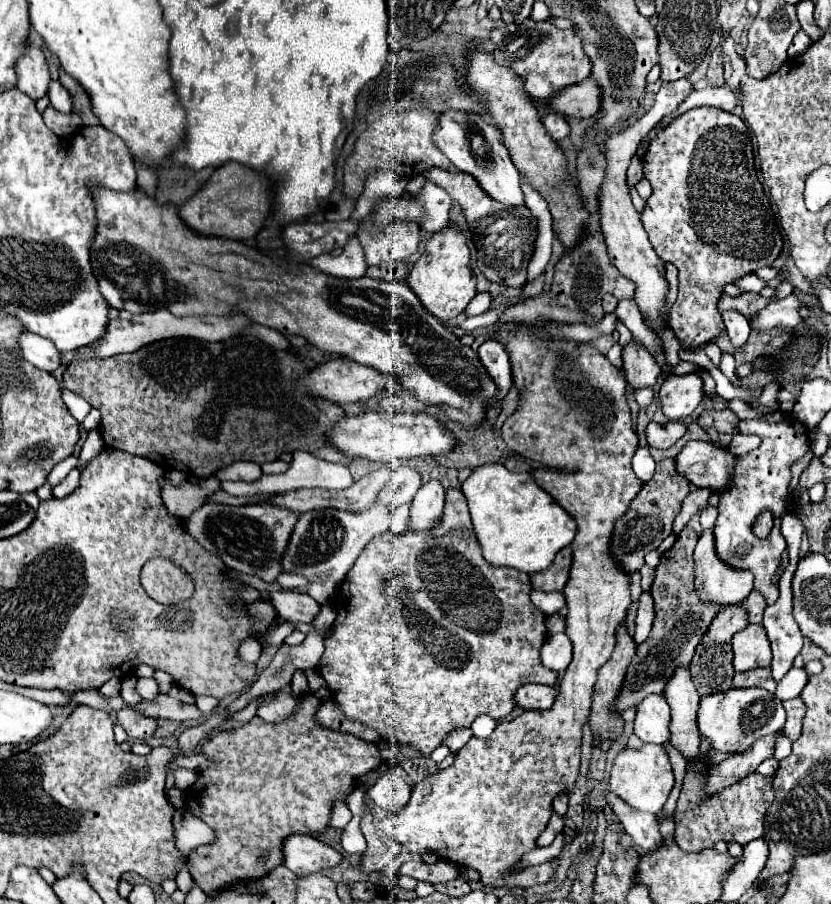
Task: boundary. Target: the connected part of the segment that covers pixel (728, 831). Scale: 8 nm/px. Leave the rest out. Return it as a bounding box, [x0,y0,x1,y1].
[673,762,773,852]

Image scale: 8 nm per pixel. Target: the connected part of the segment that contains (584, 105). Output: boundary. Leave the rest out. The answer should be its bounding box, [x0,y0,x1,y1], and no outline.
[551,78,601,118]

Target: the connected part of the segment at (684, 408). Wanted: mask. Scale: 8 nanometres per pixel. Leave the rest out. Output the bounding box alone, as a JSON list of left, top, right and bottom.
[659,372,703,420]

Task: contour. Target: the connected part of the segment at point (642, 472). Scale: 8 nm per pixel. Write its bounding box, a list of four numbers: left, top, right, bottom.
[633,448,655,482]

